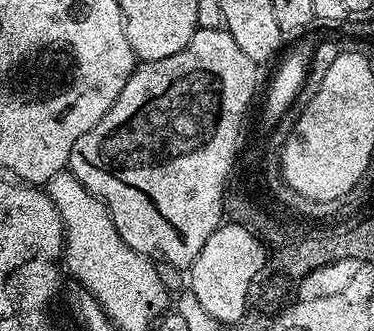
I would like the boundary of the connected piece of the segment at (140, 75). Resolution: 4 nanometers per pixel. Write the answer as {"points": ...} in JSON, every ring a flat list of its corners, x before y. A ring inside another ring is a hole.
{"points":[[198,27,191,35,187,47,183,47,183,51,175,55,167,55,167,59,140,62,134,69,131,79,127,79,123,91,119,91,119,99,115,99,107,115,103,115,103,119,99,119,99,123,95,123,95,127,91,127,87,135,75,139,75,147,71,147,69,156,68,172,73,173,83,183,83,187,91,191,91,195,95,195,104,203,115,223,115,231,119,231,127,247,131,247,136,253,146,255,158,253,167,264,182,265,182,267,192,265,199,251,203,251,203,243,207,243,207,239,211,239,211,235,223,223,227,186,230,184,231,174,239,157,237,144,241,141,241,124,244,123,245,112,248,111,249,104,257,93,257,73,259,66,251,59,247,59,246,53,236,45,235,39,231,39,231,35,224,27,220,29]]}

